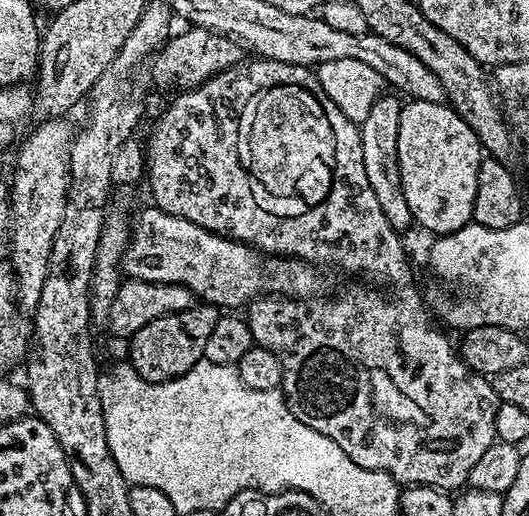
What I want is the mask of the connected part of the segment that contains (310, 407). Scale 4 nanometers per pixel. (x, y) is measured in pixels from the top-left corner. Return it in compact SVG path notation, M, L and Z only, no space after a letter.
M245 60L238 66L232 66L229 70L224 70L220 74L216 74L213 78L203 82L201 86L185 89L172 103L168 106L168 111L161 116L156 122L156 127L152 130L152 135L146 141L146 174L152 178L152 198L151 201L162 212L166 212L170 216L178 216L182 220L190 220L194 224L198 224L202 228L206 228L215 234L221 234L224 238L233 238L235 242L245 242L246 245L252 246L253 249L260 251L261 254L269 256L279 256L282 258L299 258L302 262L311 262L321 268L333 268L337 266L340 270L345 270L348 274L361 274L364 278L381 278L384 282L389 282L392 286L404 290L404 299L401 302L387 302L380 294L348 294L345 298L336 298L337 296L321 296L318 298L286 298L283 296L261 296L255 302L249 302L246 307L246 321L250 332L252 333L253 343L262 348L266 348L270 352L274 352L274 356L278 356L278 364L282 364L282 380L280 381L280 390L285 400L288 402L290 412L294 412L294 416L298 416L298 420L302 420L302 424L310 424L310 428L314 428L314 432L322 432L322 436L330 436L330 440L334 440L334 444L338 444L338 448L342 448L342 452L347 450L378 450L378 454L388 454L386 450L398 450L398 454L402 450L486 450L490 448L490 444L497 441L494 432L494 416L496 415L496 407L498 399L491 381L485 375L476 374L469 370L467 364L460 360L457 347L451 342L446 335L440 330L435 330L432 326L427 326L428 314L424 311L424 306L420 303L420 298L416 295L416 290L412 286L408 286L412 282L412 270L408 267L408 254L404 251L404 246L400 243L401 235L390 224L390 220L386 220L382 208L378 205L378 200L374 197L374 191L370 188L370 180L366 180L366 168L362 165L362 140L360 139L359 125L350 120L346 120L346 116L342 116L342 112L338 108L338 104L334 104L334 100L330 100L330 96L326 96L326 88L322 88L322 84L316 79L315 73L306 66L291 66L285 62L274 62L271 60Z

